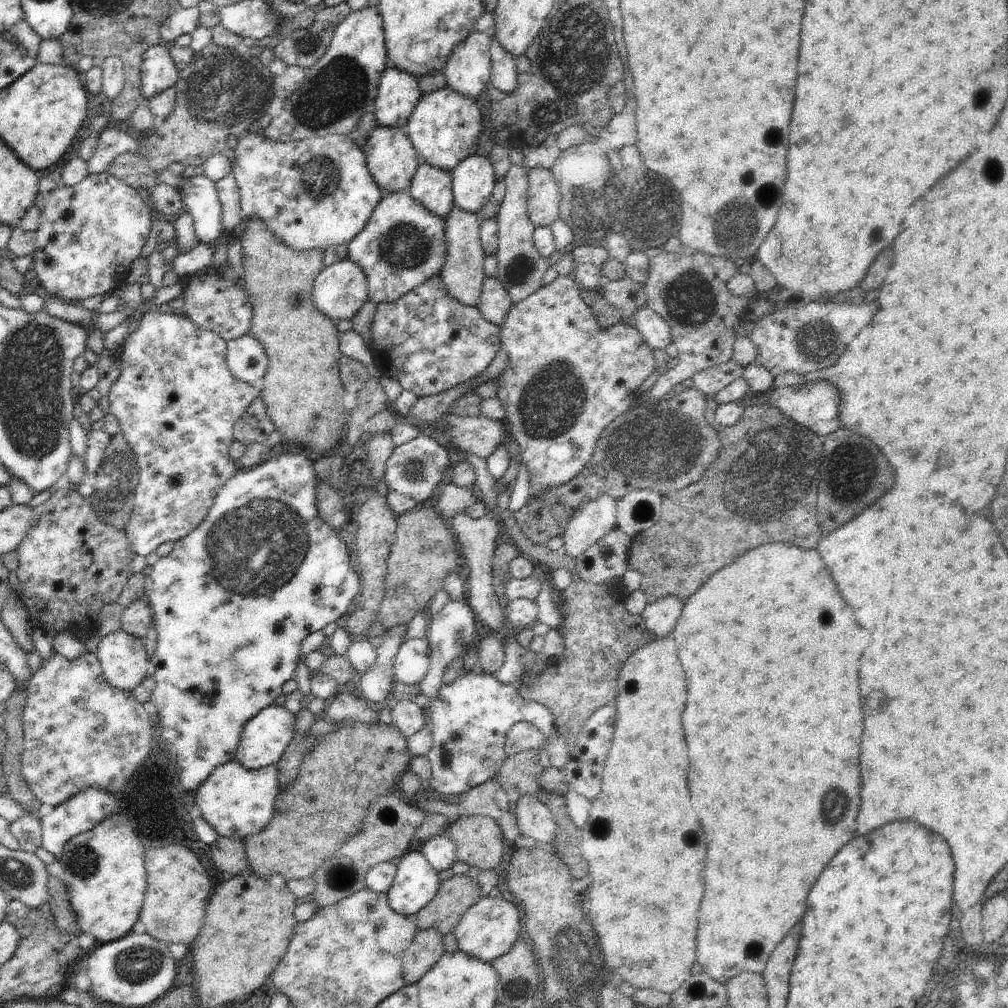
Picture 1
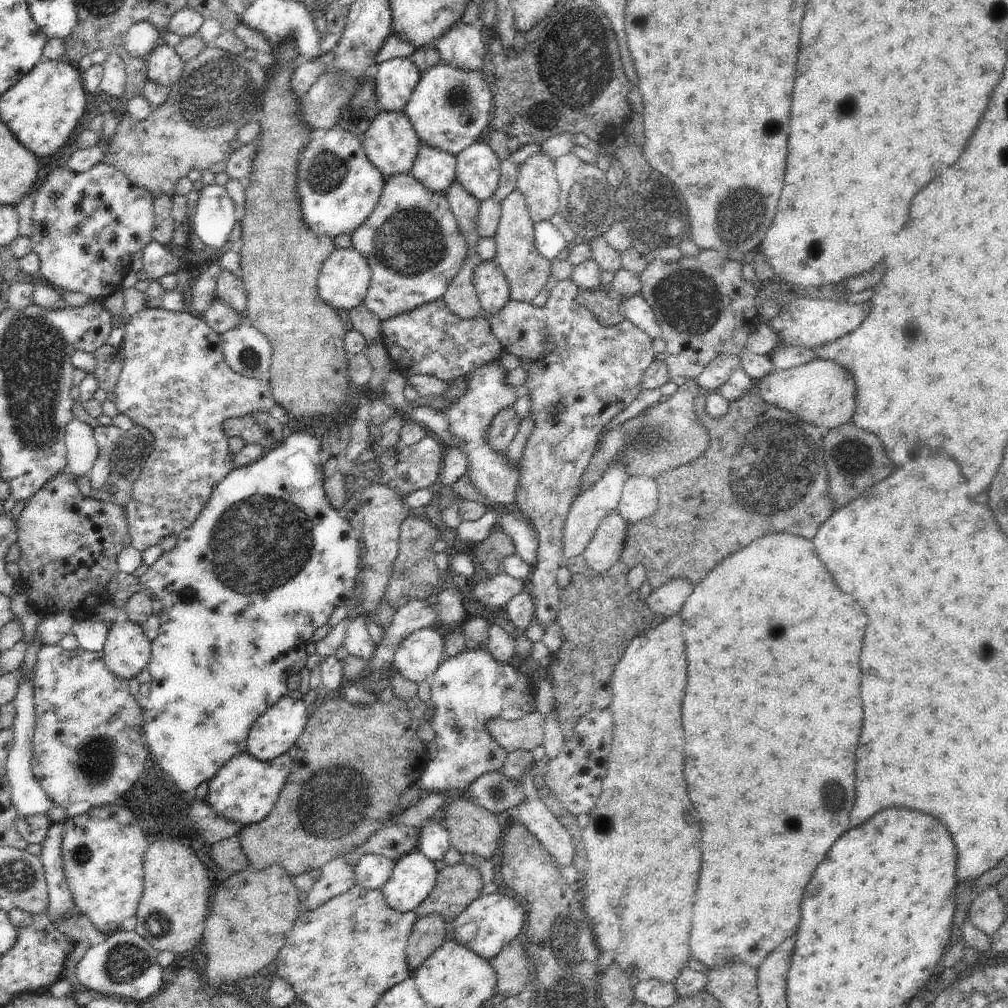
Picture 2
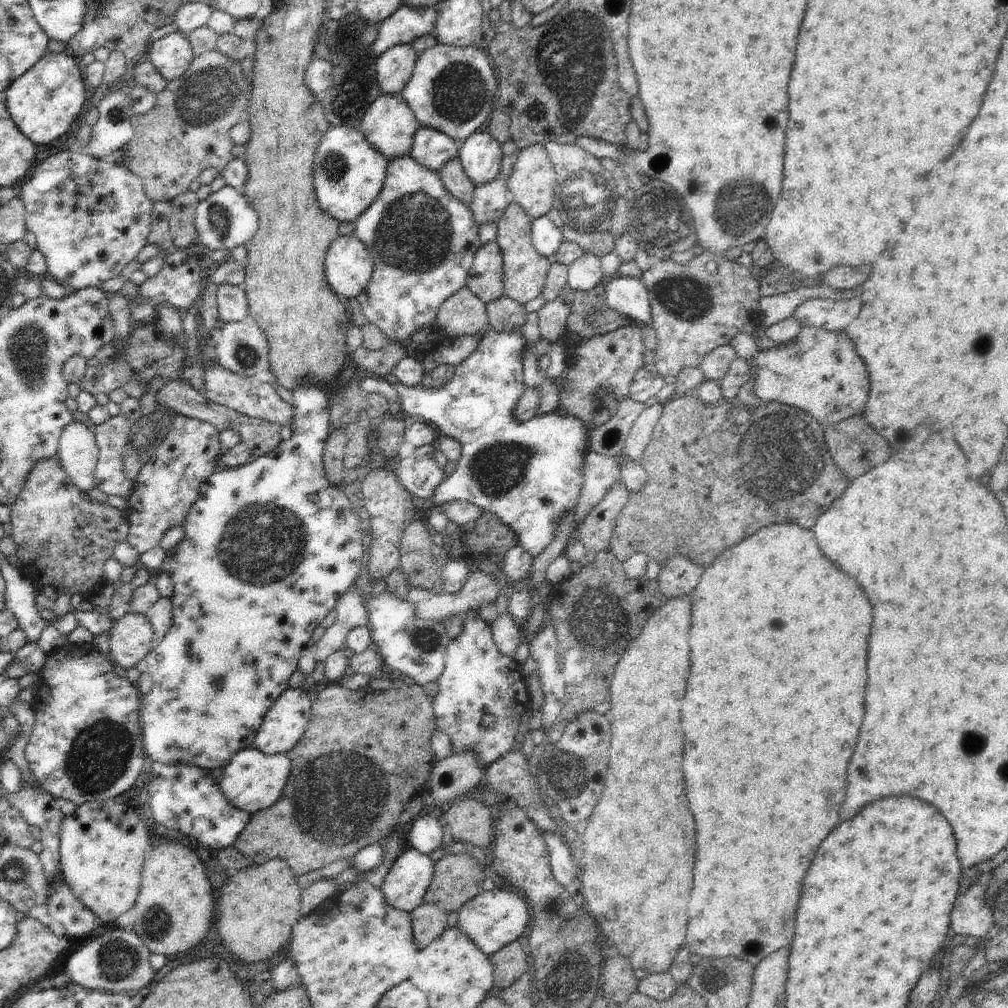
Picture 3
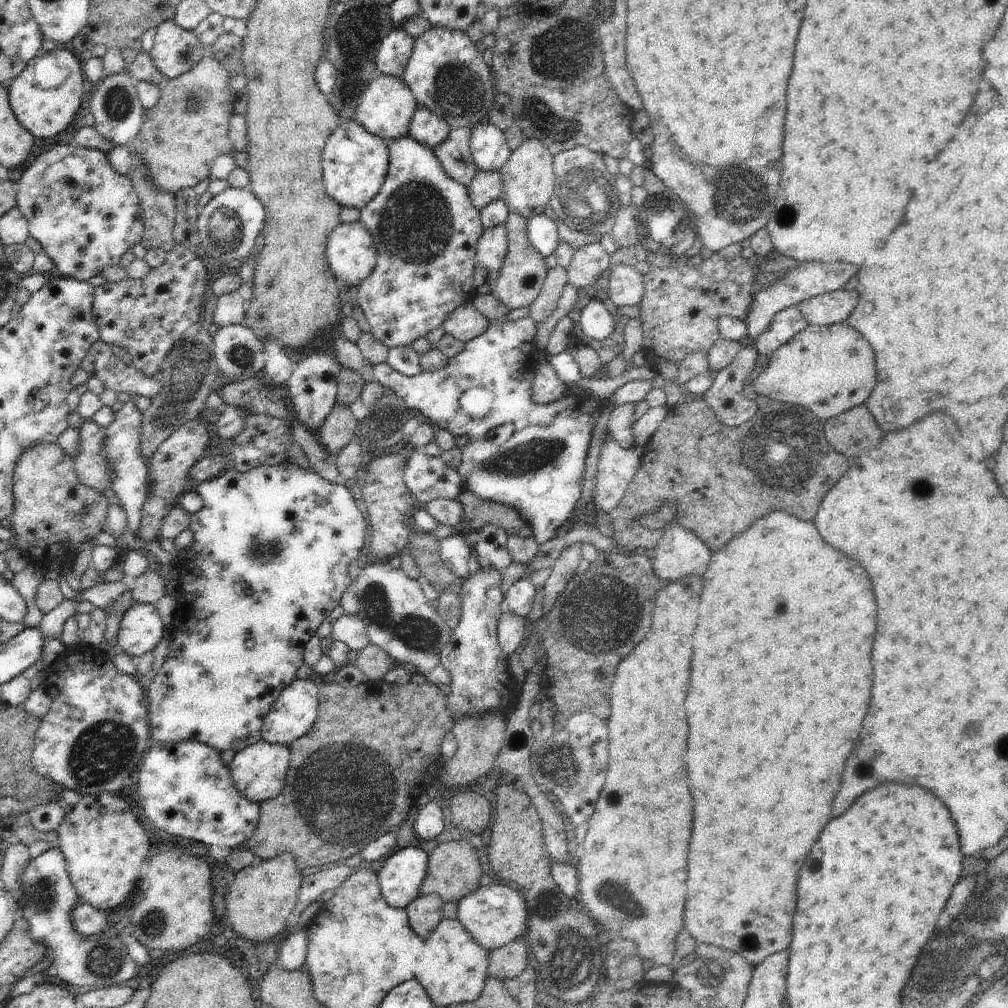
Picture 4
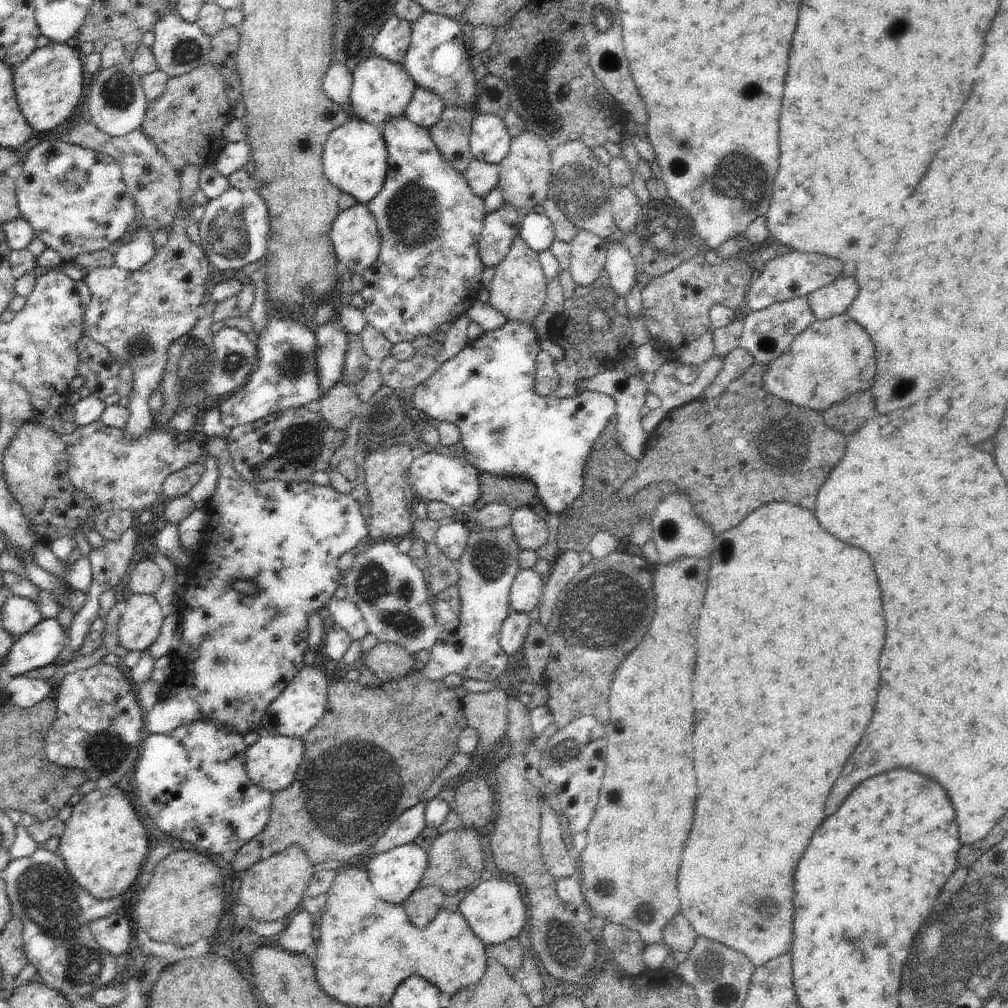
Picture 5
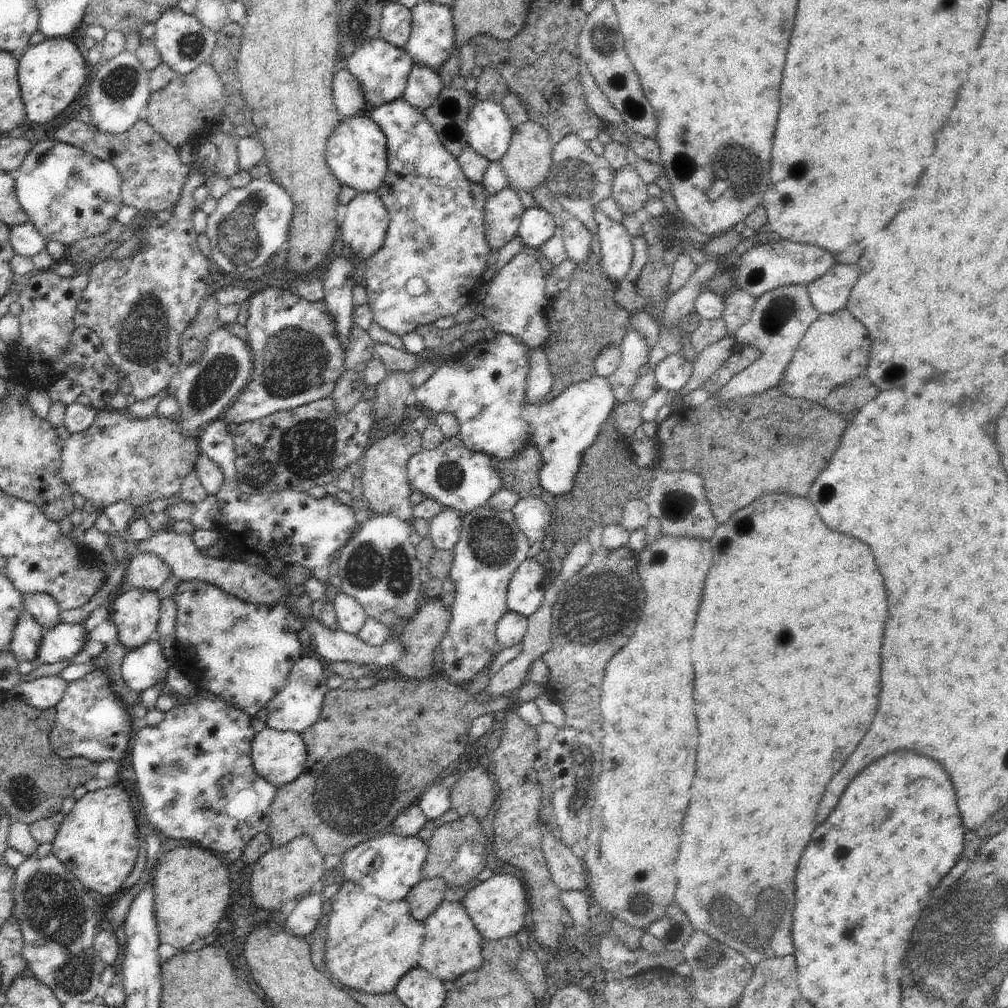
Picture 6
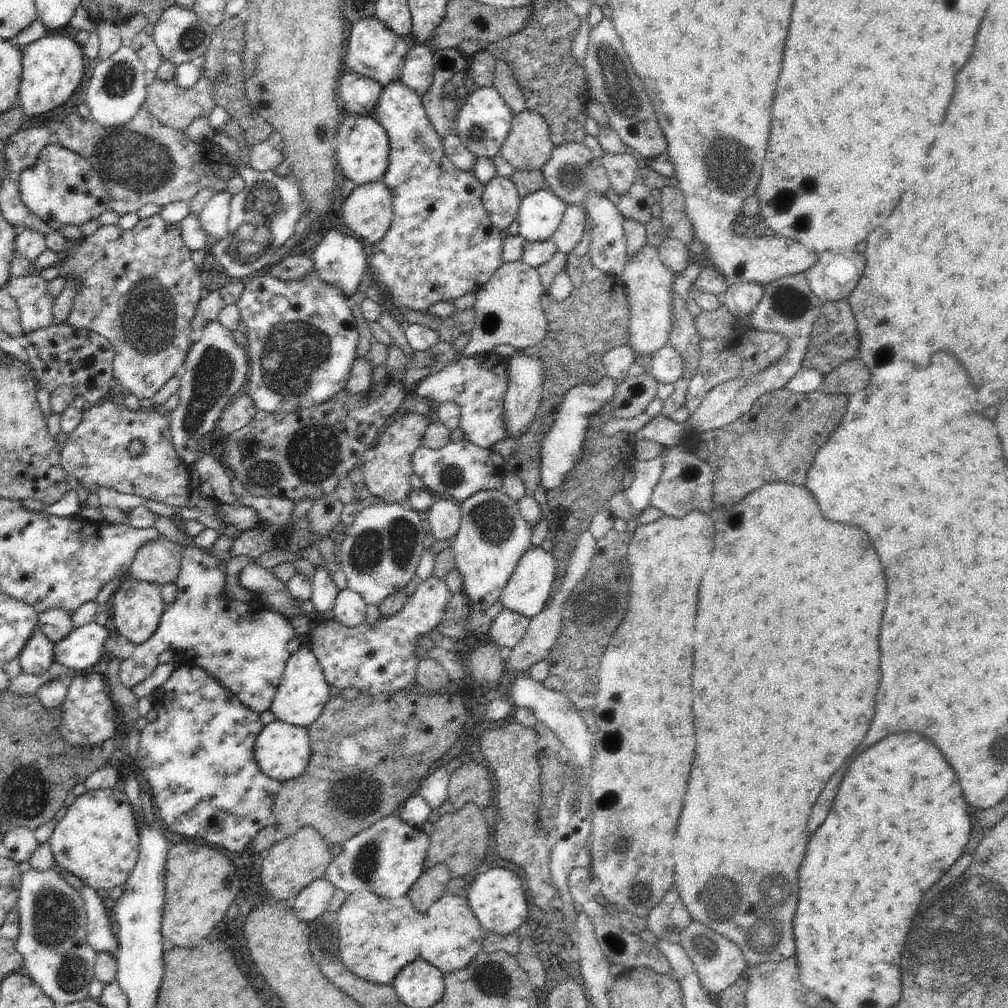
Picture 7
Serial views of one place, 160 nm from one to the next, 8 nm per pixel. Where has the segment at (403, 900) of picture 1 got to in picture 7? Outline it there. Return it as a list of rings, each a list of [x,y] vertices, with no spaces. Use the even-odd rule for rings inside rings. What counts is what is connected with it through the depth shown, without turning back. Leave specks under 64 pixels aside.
[[[395,812],[344,842],[342,852],[330,862],[323,878],[346,895],[367,891],[388,899],[401,898],[425,872],[423,867],[428,848],[428,834],[420,827],[409,826]]]

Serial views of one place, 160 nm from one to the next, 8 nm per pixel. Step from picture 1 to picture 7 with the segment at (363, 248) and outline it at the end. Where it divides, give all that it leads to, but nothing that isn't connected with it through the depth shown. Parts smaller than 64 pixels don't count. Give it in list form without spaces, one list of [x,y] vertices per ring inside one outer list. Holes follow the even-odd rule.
[[[400,80],[382,88],[373,115],[390,140],[389,166],[383,182],[392,194],[393,220],[386,236],[369,249],[367,279],[372,285],[375,285],[373,280],[378,280],[380,291],[386,286],[388,298],[397,308],[404,306],[422,312],[429,311],[436,302],[478,293],[503,264],[502,233],[492,225],[482,204],[485,186],[471,171],[455,168],[446,160],[444,146],[428,119],[421,97]]]

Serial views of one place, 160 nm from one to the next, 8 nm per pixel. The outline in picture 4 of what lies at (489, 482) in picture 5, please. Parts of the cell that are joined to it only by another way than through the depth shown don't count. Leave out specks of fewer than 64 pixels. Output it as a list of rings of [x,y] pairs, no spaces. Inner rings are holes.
[[[464,490],[455,500],[465,509],[465,518],[471,524],[471,529],[481,530],[485,525],[494,524],[504,530],[507,537],[532,537],[531,526],[523,520],[517,511],[499,503],[484,501],[472,492]]]

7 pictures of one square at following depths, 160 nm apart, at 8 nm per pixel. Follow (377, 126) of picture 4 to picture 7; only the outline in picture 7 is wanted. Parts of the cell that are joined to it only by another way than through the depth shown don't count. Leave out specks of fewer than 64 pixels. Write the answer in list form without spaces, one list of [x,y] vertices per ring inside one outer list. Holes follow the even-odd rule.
[[[370,16],[370,18],[360,18],[352,26],[343,60],[350,71],[368,76],[368,78],[380,82],[384,87],[388,86],[390,82],[400,79],[402,68],[404,68],[404,60],[406,60],[411,48],[412,46],[406,38],[397,36],[390,28],[386,28],[376,16]]]

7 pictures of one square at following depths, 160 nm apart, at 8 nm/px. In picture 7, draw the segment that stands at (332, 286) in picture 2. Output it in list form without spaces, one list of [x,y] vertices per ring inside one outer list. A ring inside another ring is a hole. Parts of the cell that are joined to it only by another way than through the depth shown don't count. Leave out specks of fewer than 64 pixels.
[[[383,180],[370,182],[354,188],[354,191],[342,205],[342,224],[354,233],[367,249],[373,248],[388,232],[392,225],[393,207],[392,194]]]

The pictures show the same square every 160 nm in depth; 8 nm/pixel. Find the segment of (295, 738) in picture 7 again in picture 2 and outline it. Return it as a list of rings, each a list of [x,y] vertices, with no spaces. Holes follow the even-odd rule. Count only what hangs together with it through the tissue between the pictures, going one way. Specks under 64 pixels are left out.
[[[244,751],[230,759],[229,762],[216,773],[216,776],[214,776],[209,783],[207,795],[204,800],[209,804],[216,815],[233,823],[238,823],[240,830],[245,826],[256,824],[264,820],[264,818],[272,812],[280,791],[284,788],[286,779],[290,774],[292,761],[293,758],[288,753],[284,753],[271,761],[261,761],[256,760],[253,756],[250,756]]]

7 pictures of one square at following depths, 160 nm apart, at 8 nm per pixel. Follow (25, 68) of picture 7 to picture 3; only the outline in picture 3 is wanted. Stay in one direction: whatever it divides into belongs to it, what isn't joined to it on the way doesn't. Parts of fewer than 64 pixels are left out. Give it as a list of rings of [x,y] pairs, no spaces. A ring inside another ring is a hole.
[[[70,53],[47,54],[22,74],[6,90],[4,102],[12,121],[20,132],[36,145],[52,144],[66,132],[84,110],[88,88],[83,82],[83,66]]]

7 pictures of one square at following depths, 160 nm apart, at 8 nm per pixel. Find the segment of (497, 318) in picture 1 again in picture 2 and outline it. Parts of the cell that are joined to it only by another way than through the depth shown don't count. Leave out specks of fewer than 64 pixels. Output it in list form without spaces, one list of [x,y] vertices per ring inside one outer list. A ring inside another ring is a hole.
[[[495,259],[478,265],[473,285],[481,304],[481,315],[487,319],[498,314],[511,301],[508,279]]]

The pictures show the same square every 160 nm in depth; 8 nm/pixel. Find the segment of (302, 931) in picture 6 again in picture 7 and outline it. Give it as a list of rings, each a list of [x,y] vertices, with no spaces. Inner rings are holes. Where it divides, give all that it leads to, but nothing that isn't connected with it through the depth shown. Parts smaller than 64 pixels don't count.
[[[323,877],[310,882],[292,901],[294,914],[310,923],[327,911],[336,888]]]

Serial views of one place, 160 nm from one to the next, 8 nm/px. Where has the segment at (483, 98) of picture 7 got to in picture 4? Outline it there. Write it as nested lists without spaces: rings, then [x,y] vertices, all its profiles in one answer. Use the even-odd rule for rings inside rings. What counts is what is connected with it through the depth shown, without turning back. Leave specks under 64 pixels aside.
[[[484,120],[471,130],[469,149],[478,171],[500,171],[511,155],[505,133]]]

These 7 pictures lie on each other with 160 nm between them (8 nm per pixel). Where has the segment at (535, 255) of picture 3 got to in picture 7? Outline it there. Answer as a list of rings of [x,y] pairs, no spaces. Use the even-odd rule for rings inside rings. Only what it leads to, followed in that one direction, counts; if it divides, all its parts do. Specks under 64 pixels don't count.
[[[522,261],[503,263],[476,293],[474,328],[470,330],[470,342],[460,353],[461,356],[488,354],[500,345],[511,345],[517,352],[522,352],[542,342],[549,329],[545,295],[536,269]]]

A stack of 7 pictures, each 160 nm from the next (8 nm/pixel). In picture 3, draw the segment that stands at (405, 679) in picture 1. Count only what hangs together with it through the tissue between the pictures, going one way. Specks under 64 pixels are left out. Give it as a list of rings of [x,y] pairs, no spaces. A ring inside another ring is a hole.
[[[386,591],[381,596],[368,600],[365,598],[371,639],[382,654],[383,662],[388,664],[394,674],[401,672],[413,678],[416,685],[424,686],[437,681],[444,670],[446,649],[451,641],[446,626],[436,621],[420,620],[411,603],[399,600]]]

